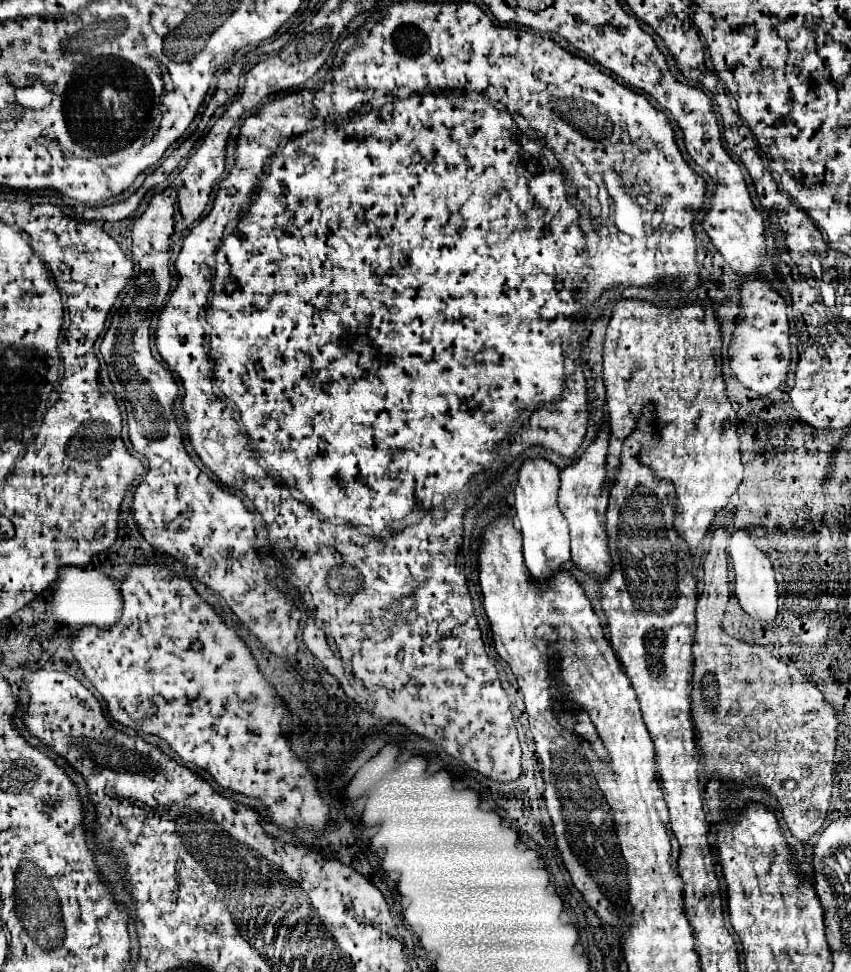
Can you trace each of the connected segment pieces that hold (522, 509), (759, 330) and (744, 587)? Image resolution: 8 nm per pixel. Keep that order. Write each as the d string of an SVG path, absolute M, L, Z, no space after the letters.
M529 456L523 460L519 468L519 482L515 488L515 516L523 534L523 552L525 564L535 580L551 578L561 564L571 560L569 554L569 526L565 524L565 516L557 508L557 488L559 468L543 456Z
M749 280L741 286L743 302L743 324L735 328L735 340L729 348L731 368L741 384L755 390L757 394L771 394L785 378L789 368L789 324L787 306L783 298L769 288L763 280Z
M739 528L737 532L731 534L729 544L727 544L727 552L733 560L733 568L735 568L735 594L739 598L739 604L745 612L759 616L765 624L775 620L777 608L779 608L779 580L773 568L773 562L769 558L769 554L761 548L755 546L753 536L749 532L749 528Z

